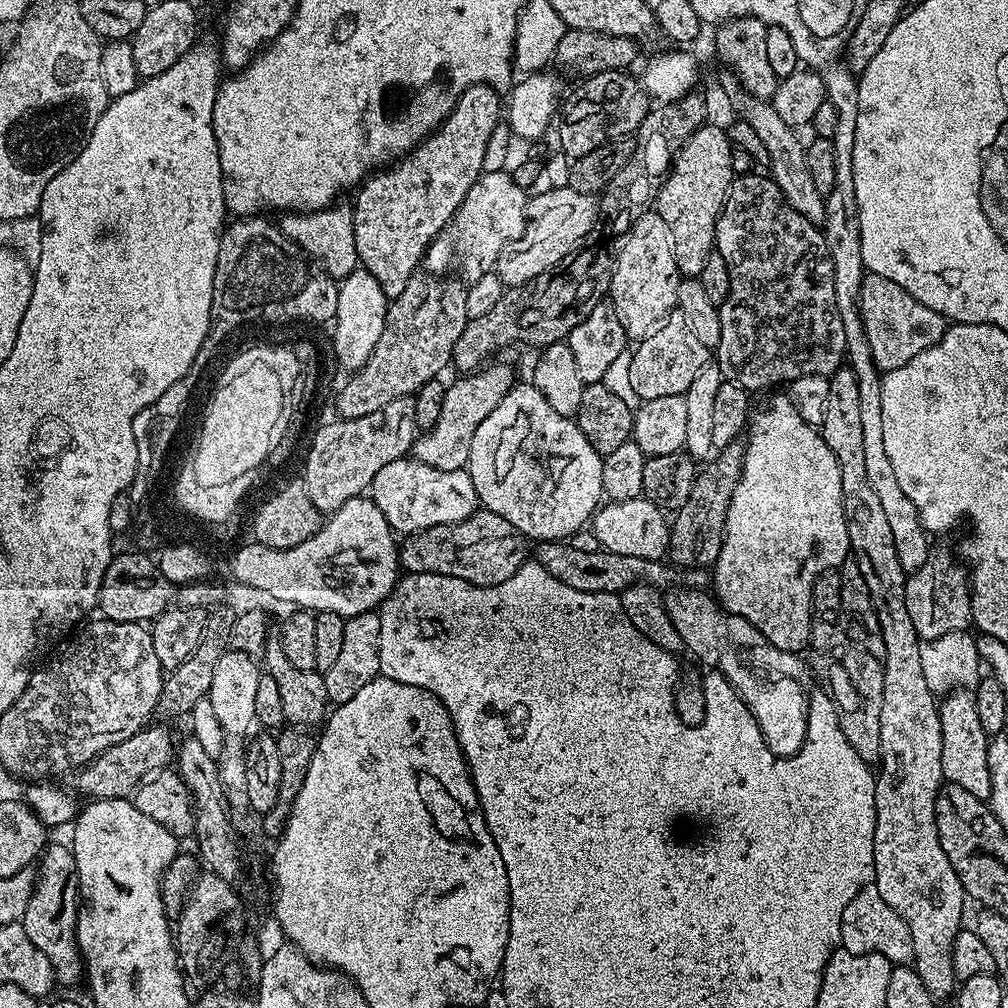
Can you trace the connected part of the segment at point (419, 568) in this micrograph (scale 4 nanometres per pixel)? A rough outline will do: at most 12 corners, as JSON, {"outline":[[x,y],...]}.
{"outline":[[487,510],[411,533],[408,574],[446,574],[477,588],[506,582],[529,541]]}

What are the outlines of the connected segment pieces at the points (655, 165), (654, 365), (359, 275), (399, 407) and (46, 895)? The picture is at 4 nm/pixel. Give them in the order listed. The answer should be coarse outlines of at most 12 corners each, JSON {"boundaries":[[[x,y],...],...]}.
{"boundaries":[[[698,92],[649,109],[599,193],[598,230],[469,319],[457,373],[543,350],[608,296],[614,256],[706,119]],[[679,310],[631,349],[643,402],[683,396],[709,363]],[[362,267],[339,281],[331,325],[336,360],[374,354],[390,301]],[[412,396],[316,438],[304,492],[317,512],[365,495],[417,435]],[[67,843],[45,847],[22,921],[53,977],[81,983],[82,903]]]}

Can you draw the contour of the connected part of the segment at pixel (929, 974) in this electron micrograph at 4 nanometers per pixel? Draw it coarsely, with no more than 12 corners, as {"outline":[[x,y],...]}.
{"outline":[[855,370],[818,425],[882,626],[874,883],[951,997],[966,897],[936,825],[940,705],[870,486]]}

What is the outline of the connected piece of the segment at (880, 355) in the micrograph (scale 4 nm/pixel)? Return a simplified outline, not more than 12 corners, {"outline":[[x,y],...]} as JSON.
{"outline":[[873,272],[860,317],[881,373],[906,366],[950,326]]}

